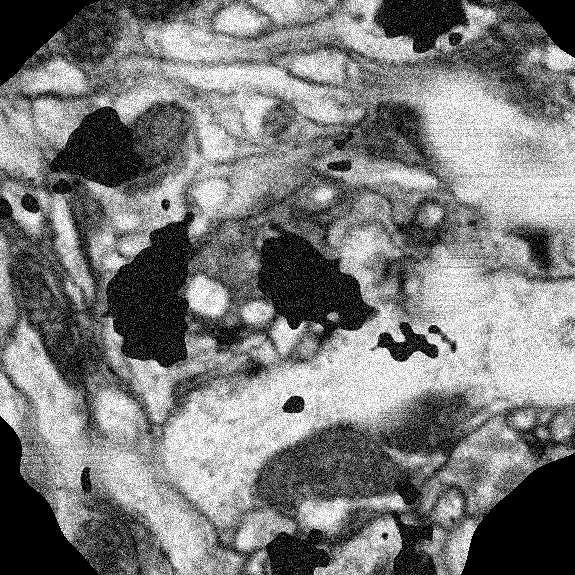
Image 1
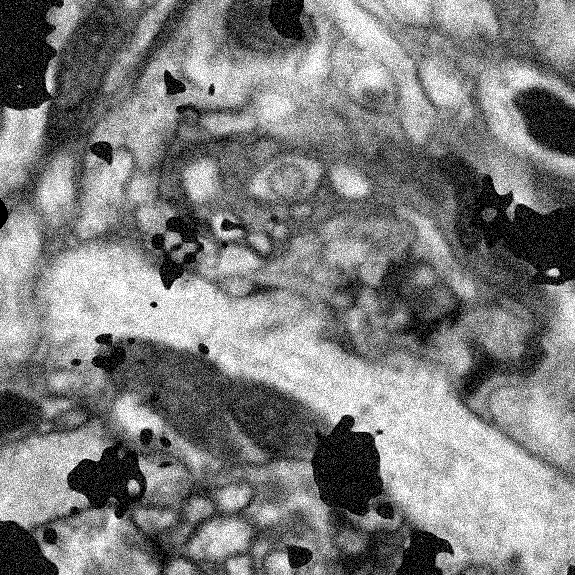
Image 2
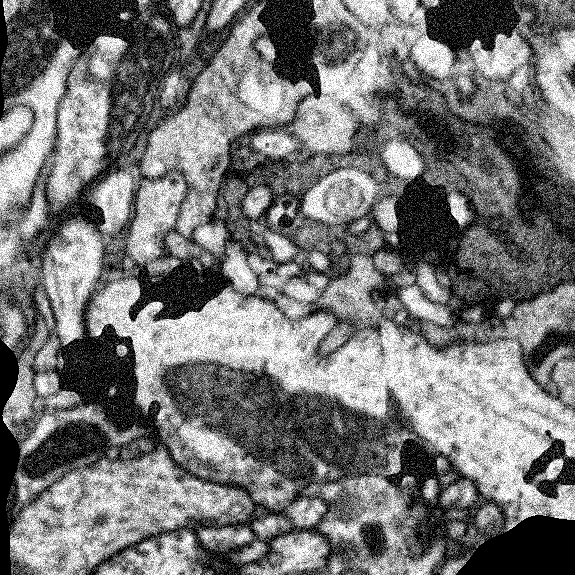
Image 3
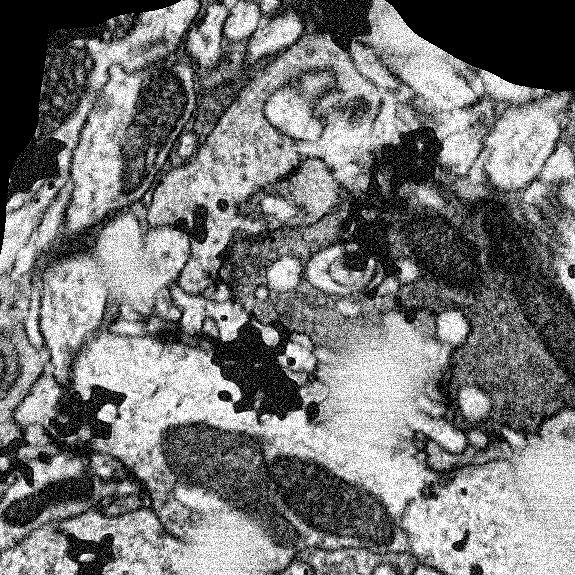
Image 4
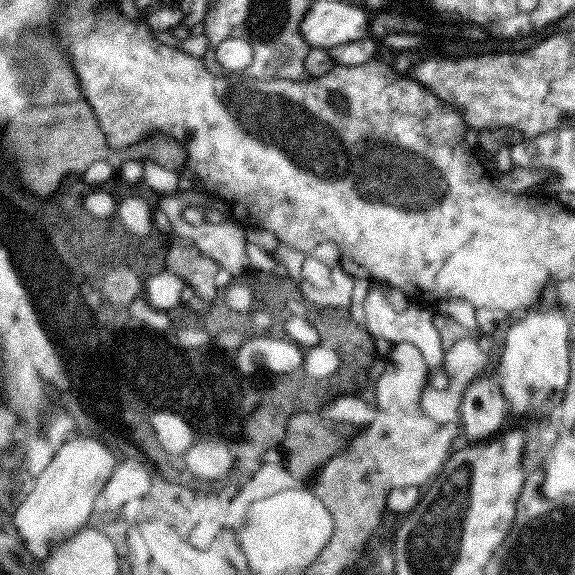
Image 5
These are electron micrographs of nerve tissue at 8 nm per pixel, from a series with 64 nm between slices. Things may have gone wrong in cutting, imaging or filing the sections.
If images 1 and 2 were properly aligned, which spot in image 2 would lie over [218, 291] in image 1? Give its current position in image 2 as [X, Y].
[214, 183]

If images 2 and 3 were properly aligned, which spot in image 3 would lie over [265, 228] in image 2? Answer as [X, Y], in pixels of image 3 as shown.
[324, 246]

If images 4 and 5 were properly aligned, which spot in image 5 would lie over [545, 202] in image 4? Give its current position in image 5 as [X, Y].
[56, 416]

